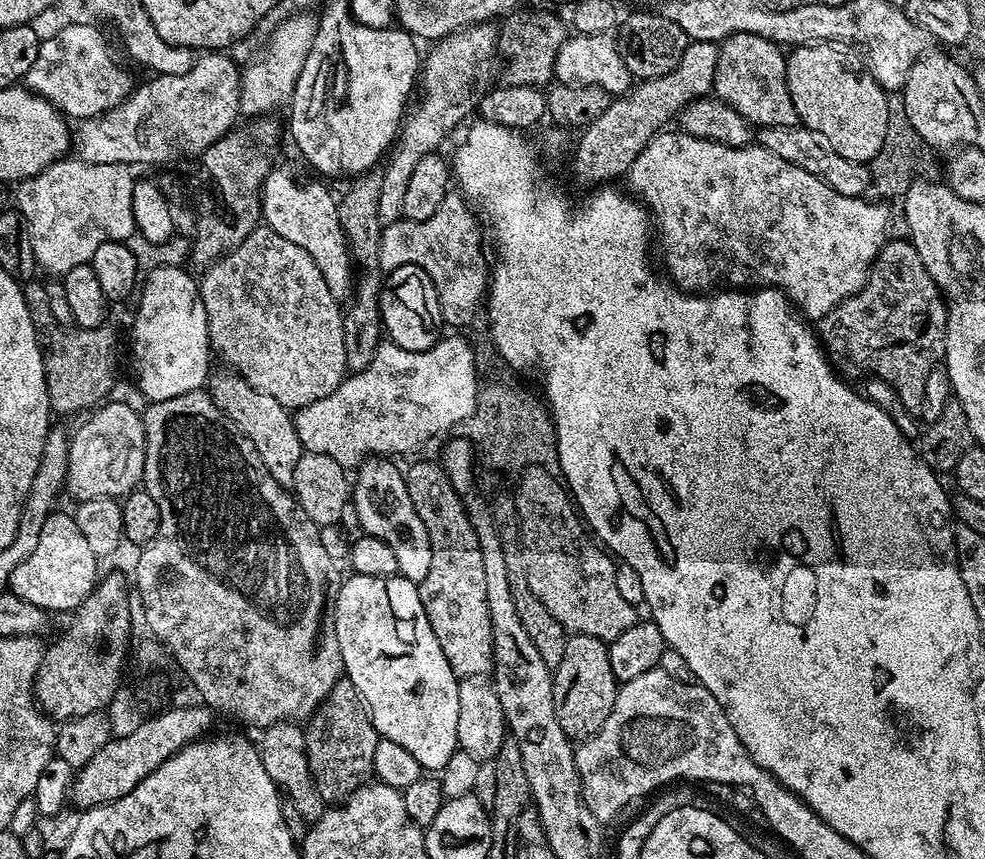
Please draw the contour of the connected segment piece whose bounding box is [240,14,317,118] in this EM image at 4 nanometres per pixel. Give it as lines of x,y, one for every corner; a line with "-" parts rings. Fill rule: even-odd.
295,14
288,16
272,32
267,48
257,55
255,61
242,68
240,74
240,110
245,117
259,118
275,113
275,108
282,109
289,103
295,90
295,82
302,73
303,63
310,51
312,39
315,36
317,17
309,14

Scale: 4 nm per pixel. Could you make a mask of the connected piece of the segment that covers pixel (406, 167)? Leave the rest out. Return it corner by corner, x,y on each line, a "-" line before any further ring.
495,23
472,24
469,28
461,28
459,32
452,32
449,36
443,36
431,45
428,53
422,56
422,67
418,75
418,94
420,101
416,109
409,111
403,117
402,127
399,129
398,139
391,147
387,157
388,165
380,172
380,193
378,194
378,222
381,226
393,224
402,217
402,197
406,194
406,186
410,182
410,174
414,172
414,166
431,152
439,149
444,135
452,132
468,115
477,111
480,100
489,91
490,83
496,76
496,60
498,61
498,28

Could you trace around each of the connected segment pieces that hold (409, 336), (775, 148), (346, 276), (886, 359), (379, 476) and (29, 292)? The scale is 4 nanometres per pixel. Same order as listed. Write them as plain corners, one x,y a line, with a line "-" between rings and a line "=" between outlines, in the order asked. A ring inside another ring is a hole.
398,266
398,270
387,273
380,290
380,318
387,339
402,350
425,352
433,348
442,338
444,319
430,274
418,266
=
766,126
759,129
758,144
759,147
770,150
770,154
778,154
778,158
786,158
786,162
794,166
802,166
802,170
826,182
826,186
838,190
838,194
864,196
871,189
871,174
867,164
859,164
850,158
842,158
842,154
838,154
838,150
834,150
834,146
830,146
830,142
826,142
822,134
809,128
=
273,167
264,179
262,189
262,220
274,234
282,234
286,242
294,242
294,246
302,246
310,258
322,270
322,278
326,278
326,287
338,302
344,302
354,291
354,265
348,253
348,243
342,230
342,222
338,218
337,197
328,193
324,184
299,184
286,169
=
907,238
889,239
880,253
872,271
868,273
868,281
850,298
846,298
830,314
815,321
814,331
831,363
840,366
843,360
849,360
856,368
871,373
875,379
884,380
902,398
902,406
913,414
922,410
922,398
926,398
926,378
930,378
930,370
934,370
944,358
944,343
948,329
948,310
944,297
940,295
940,287
930,278
922,258
918,258
918,250
=
369,458
360,465
354,476
354,487
350,492
350,504
356,507
356,520
369,536
380,538
390,546
398,560
398,573
410,582
419,585
430,570
430,538
414,502
410,500
404,472
396,469
391,459
=
33,278
23,285
24,301
30,310
30,318
34,322
36,341
40,344
40,351
44,354
44,373
46,374
46,390
48,401
53,413
68,416
71,412
84,412
95,409
101,402
107,401
111,388
118,381
116,375
116,332
111,323
97,328
78,328
59,324
50,314
50,305
46,303
46,290
39,279

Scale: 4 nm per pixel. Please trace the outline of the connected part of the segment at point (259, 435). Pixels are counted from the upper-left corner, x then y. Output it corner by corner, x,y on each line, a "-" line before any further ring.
231,370
224,372
213,371
209,375
206,383
206,391
211,396
212,401
238,426
238,430
243,436
248,436
258,450
266,470
283,488
291,489
294,482
294,469
298,462
304,457
304,447
296,433
296,422
293,413
287,408
283,408
270,394
262,394
254,390
246,383
241,376
237,376

